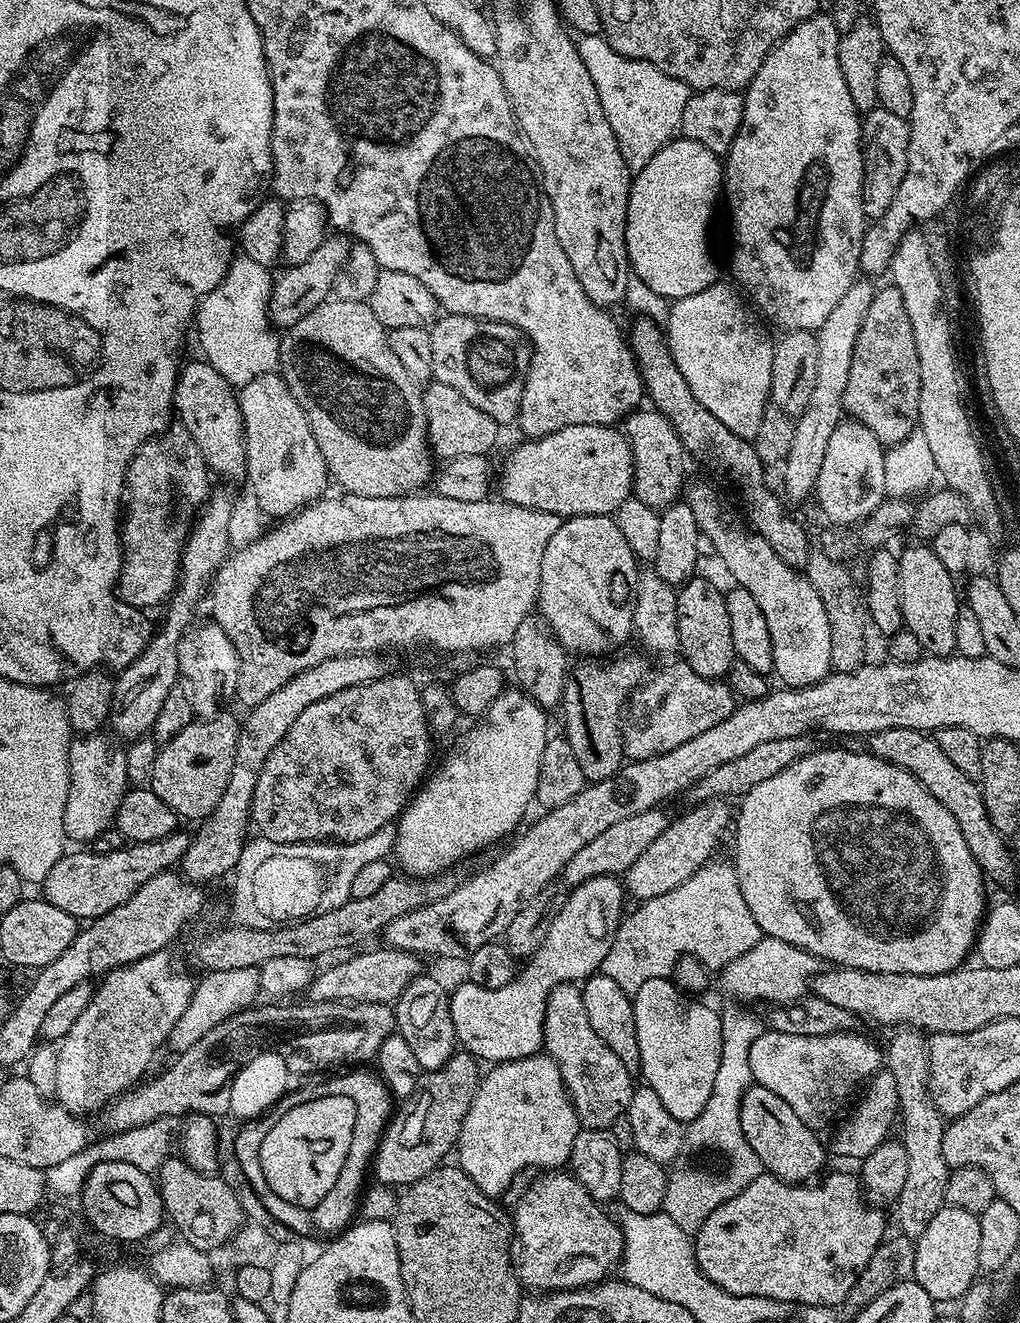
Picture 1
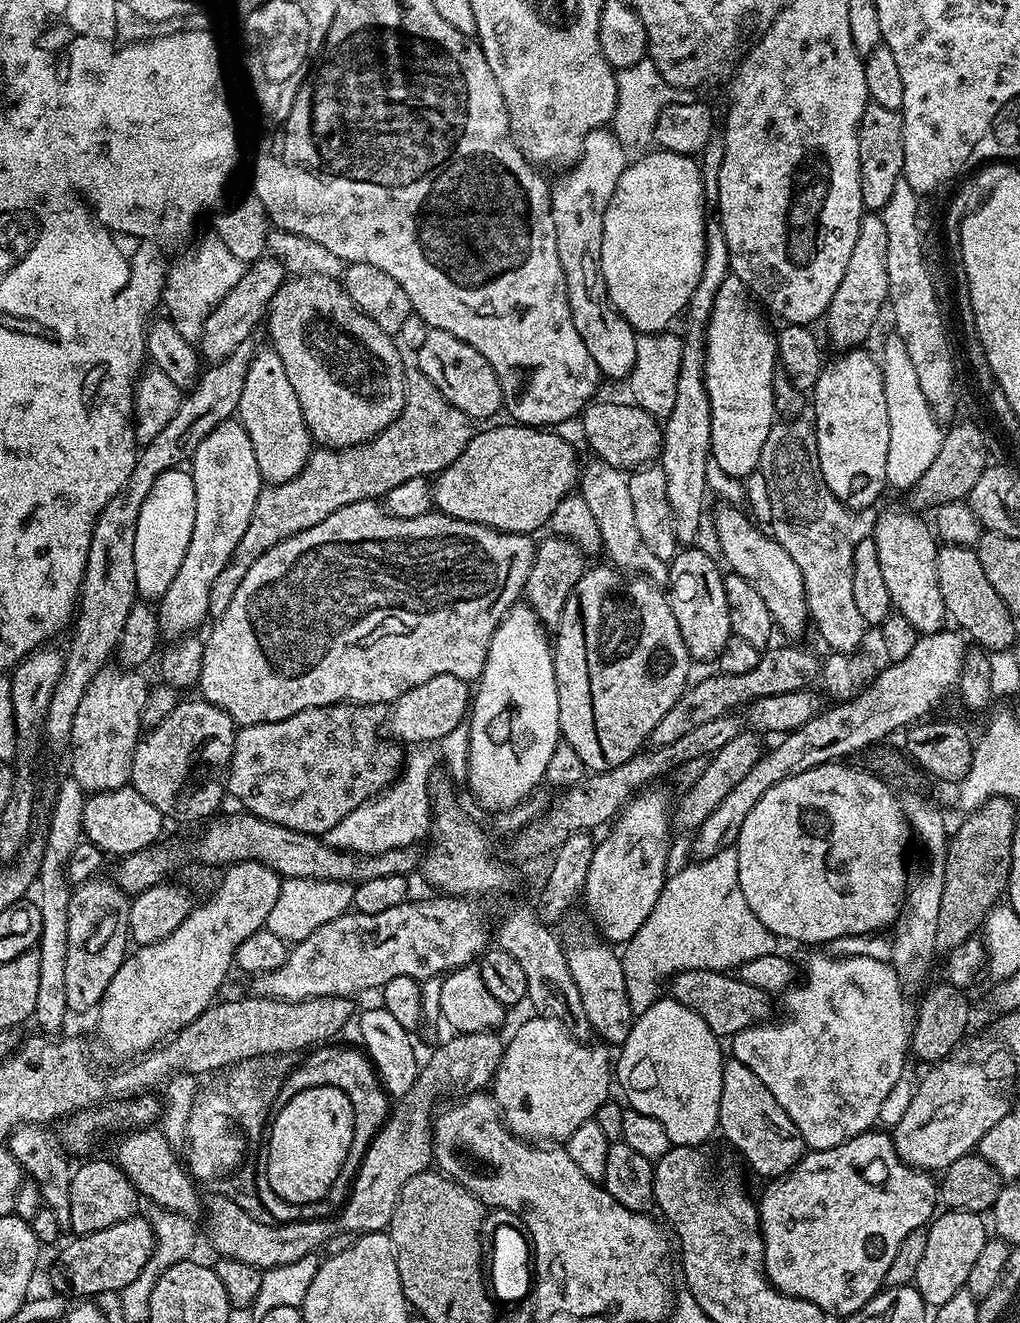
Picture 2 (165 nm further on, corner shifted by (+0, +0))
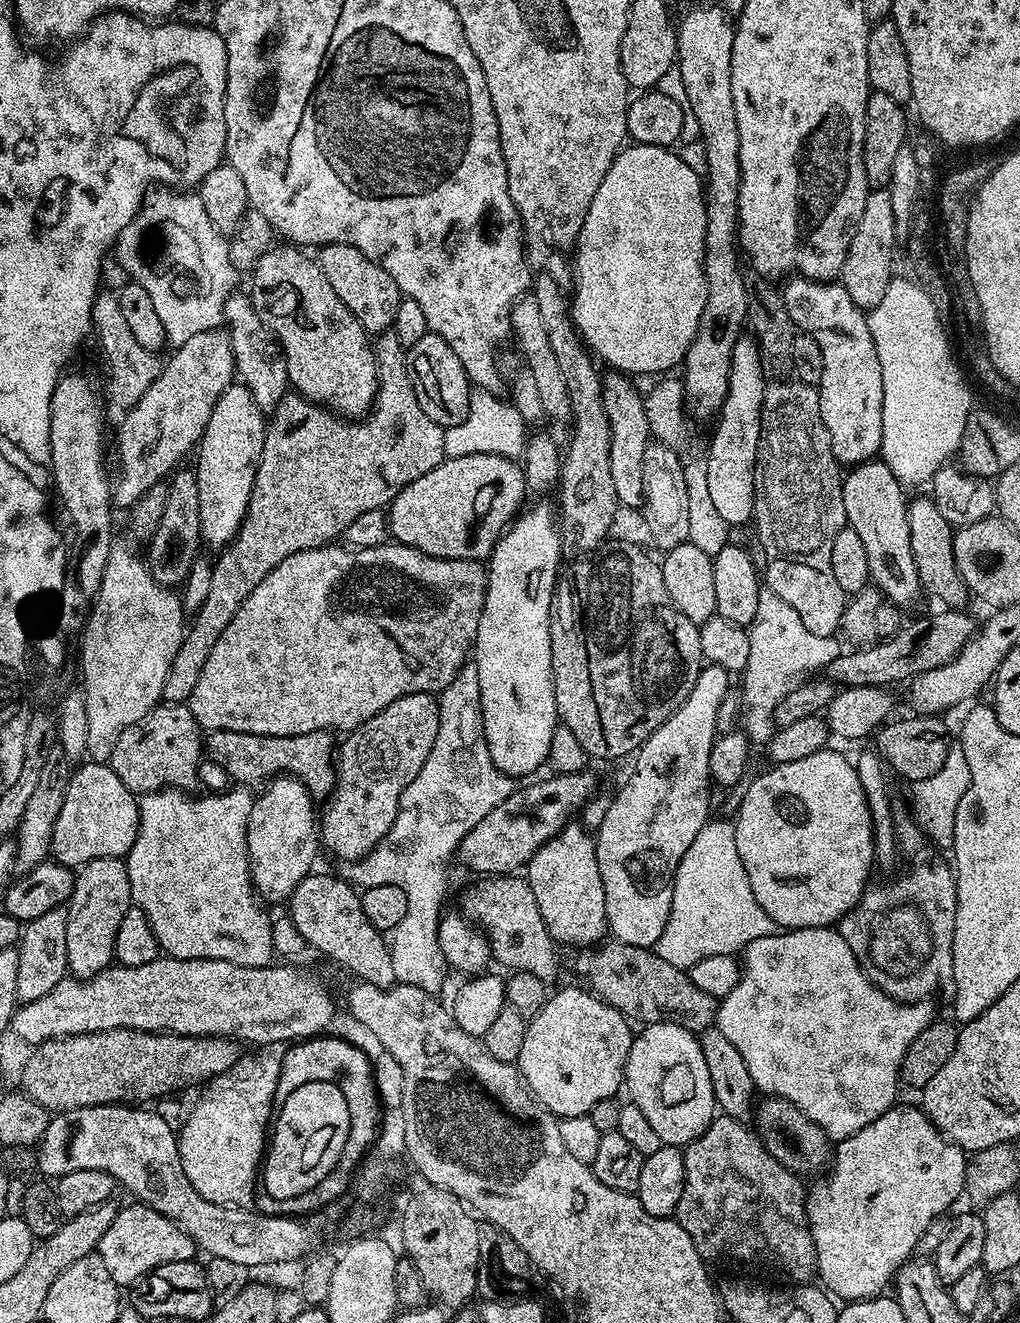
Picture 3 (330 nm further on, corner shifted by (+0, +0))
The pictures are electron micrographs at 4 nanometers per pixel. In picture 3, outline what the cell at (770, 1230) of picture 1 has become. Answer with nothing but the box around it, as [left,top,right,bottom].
[806,1106,966,1302]

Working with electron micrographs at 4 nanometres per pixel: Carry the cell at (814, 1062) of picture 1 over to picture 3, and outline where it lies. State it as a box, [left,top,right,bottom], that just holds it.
[714,927,938,1142]

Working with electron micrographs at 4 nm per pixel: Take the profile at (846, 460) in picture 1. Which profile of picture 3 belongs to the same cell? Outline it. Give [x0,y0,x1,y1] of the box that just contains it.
[782,275,884,466]

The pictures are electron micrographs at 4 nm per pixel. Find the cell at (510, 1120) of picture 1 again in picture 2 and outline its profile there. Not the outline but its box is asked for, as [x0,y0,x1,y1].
[490,1014,614,1142]

